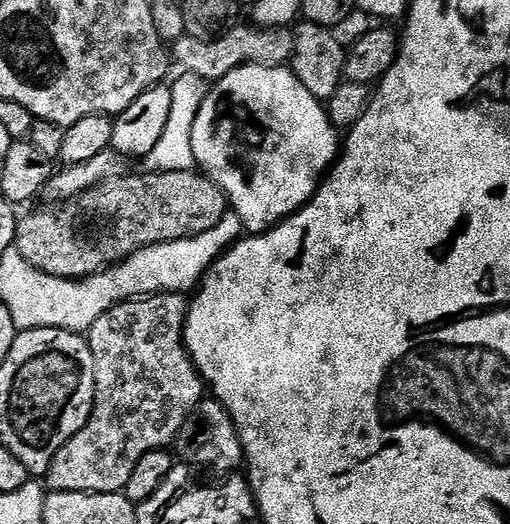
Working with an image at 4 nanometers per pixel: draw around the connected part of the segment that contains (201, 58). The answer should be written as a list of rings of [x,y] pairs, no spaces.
[[[238,25],[232,27],[226,35],[211,41],[199,41],[199,37],[184,35],[171,45],[171,59],[181,66],[182,72],[197,75],[206,81],[216,81],[227,77],[231,69],[251,65],[267,65],[280,67],[288,64],[293,57],[295,41],[293,31],[289,27],[258,27],[256,25]]]

